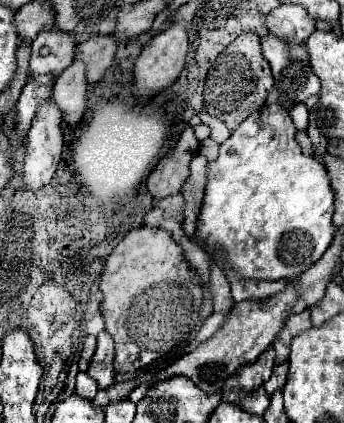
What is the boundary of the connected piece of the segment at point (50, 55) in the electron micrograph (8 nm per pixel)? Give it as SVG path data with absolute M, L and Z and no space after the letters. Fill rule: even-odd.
M58 28L42 30L32 42L30 72L58 76L76 56L76 38Z

